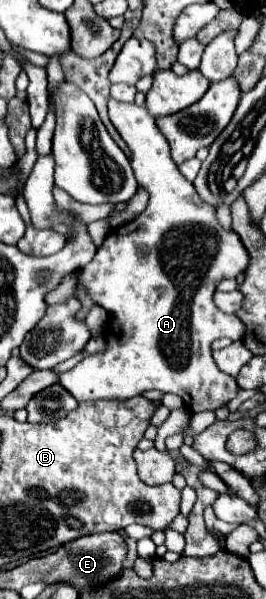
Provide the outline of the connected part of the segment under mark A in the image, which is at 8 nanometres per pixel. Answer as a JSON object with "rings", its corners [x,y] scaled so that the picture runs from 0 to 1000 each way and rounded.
{"rings":[[[406,169],[406,192],[436,219],[459,225],[496,252],[496,282],[511,302],[564,322],[556,346],[519,366],[421,382],[391,406],[368,412],[361,429],[293,452],[286,482],[308,482],[338,499],[414,523],[395,553],[398,583],[316,596],[286,613],[226,626],[226,639],[293,669],[361,666],[489,666],[526,659],[526,653],[594,649],[639,653],[684,663],[692,676],[722,686],[774,686],[842,679],[887,659],[887,636],[865,626],[820,619],[789,573],[838,563],[872,569],[910,568],[921,543],[883,526],[838,524],[797,506],[812,472],[835,466],[895,462],[932,449],[940,426],[887,386],[820,379],[812,349],[759,336],[729,309],[677,289],[669,275],[647,269],[639,242],[594,219],[586,202],[564,195],[549,179],[504,172]]]}

